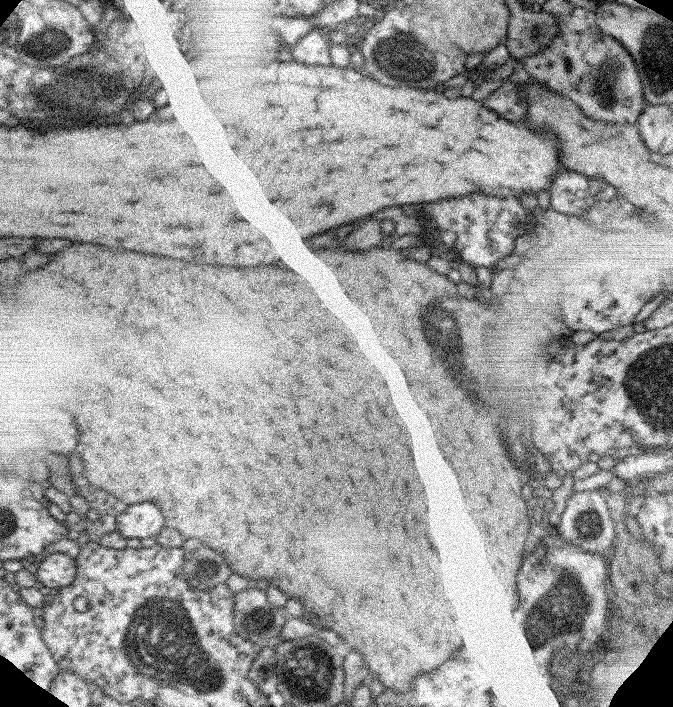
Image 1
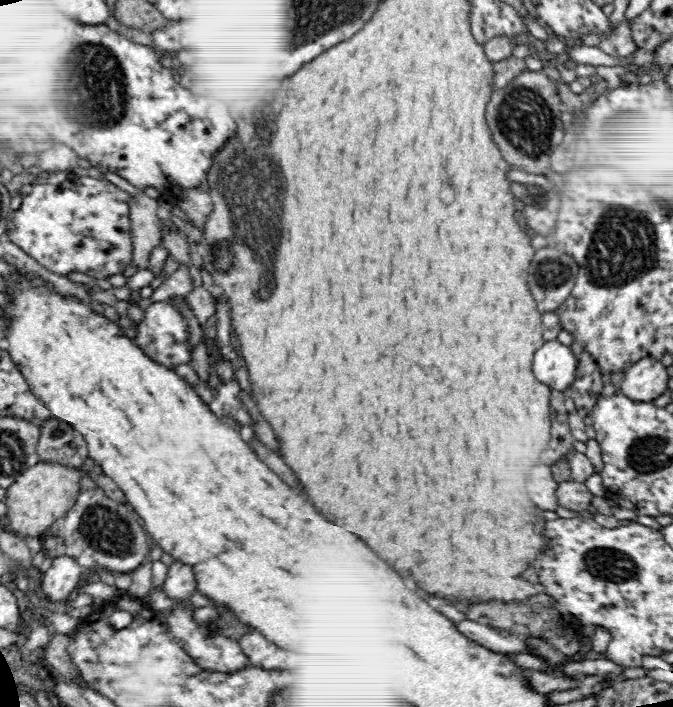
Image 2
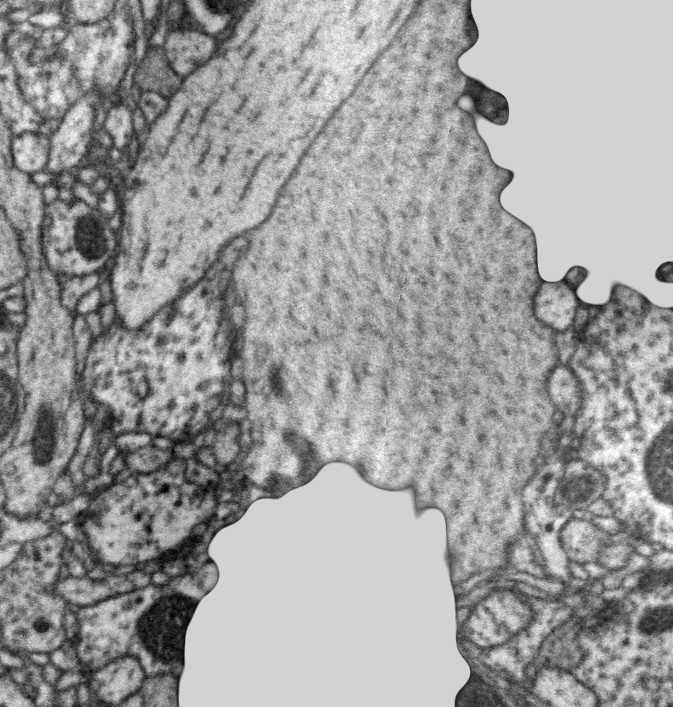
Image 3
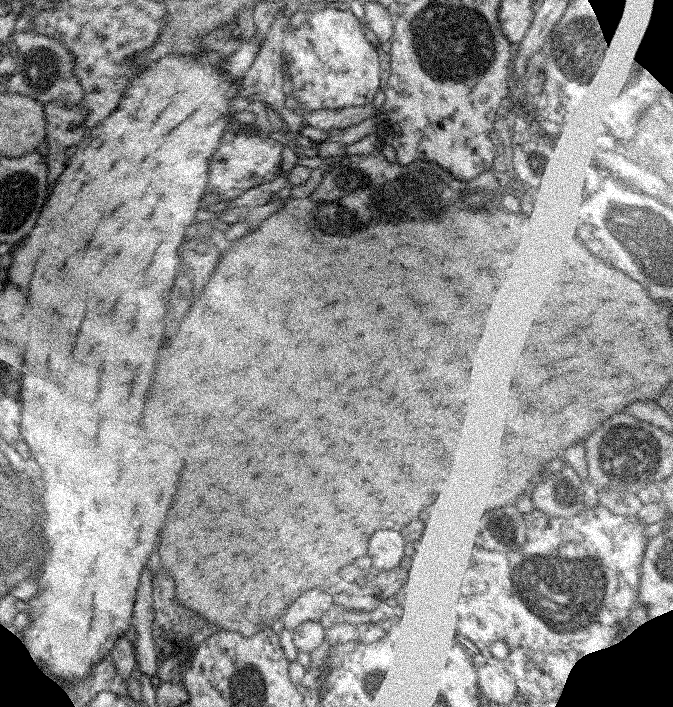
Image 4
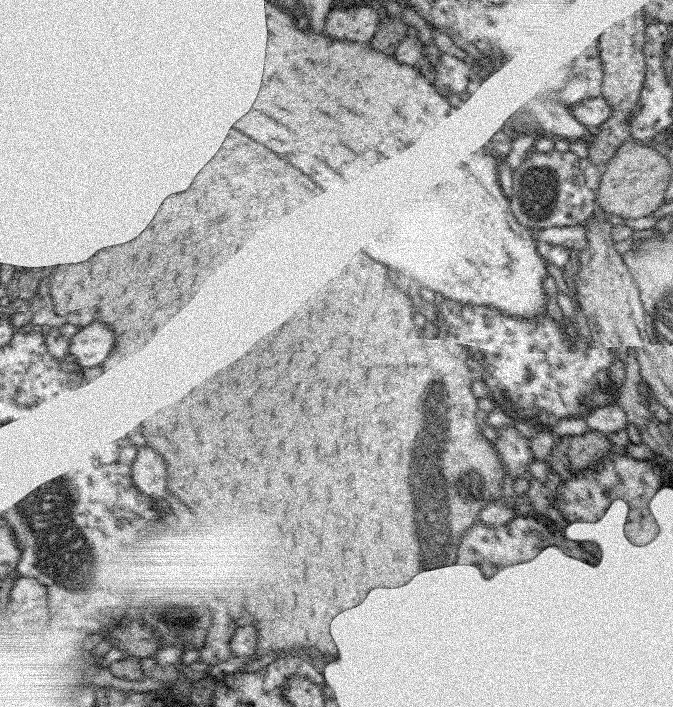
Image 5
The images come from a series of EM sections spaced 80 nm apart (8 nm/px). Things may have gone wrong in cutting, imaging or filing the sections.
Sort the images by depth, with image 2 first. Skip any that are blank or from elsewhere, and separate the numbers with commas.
2, 4, 1, 5, 3

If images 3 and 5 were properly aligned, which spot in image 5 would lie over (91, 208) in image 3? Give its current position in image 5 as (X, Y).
(531, 170)

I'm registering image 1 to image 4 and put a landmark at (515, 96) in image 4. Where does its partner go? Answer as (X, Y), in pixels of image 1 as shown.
(645, 465)

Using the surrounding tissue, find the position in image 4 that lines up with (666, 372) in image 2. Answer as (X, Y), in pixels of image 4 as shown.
(515, 701)

